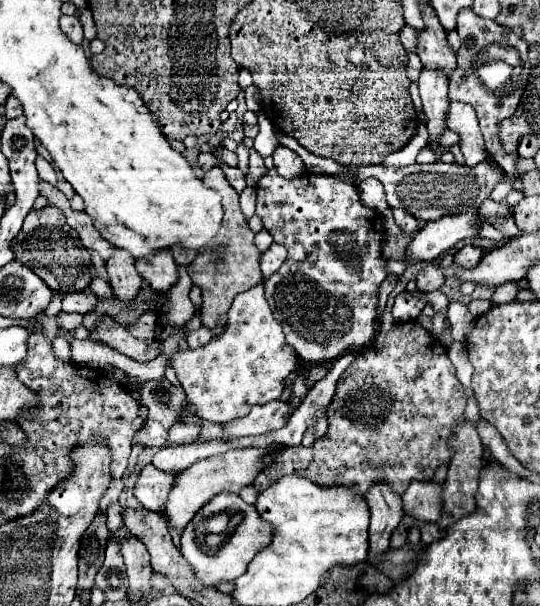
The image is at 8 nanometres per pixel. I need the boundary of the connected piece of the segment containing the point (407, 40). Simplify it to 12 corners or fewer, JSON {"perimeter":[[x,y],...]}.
{"perimeter":[[402,26],[398,38],[406,50],[416,50],[412,26]]}

